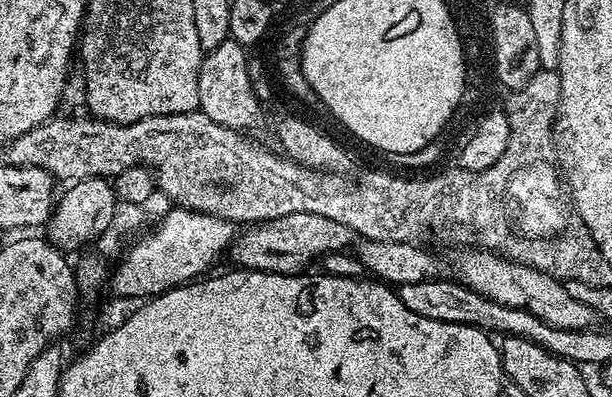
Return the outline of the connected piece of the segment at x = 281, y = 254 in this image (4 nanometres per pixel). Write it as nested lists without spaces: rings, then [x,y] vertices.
[[[296,213],[280,217],[274,221],[262,221],[254,224],[245,234],[236,238],[231,250],[233,265],[243,269],[258,269],[264,273],[301,273],[313,260],[324,259],[328,253],[343,253],[350,248],[348,246],[355,241],[355,234],[343,223],[335,223],[335,219],[327,219],[324,215],[307,215],[306,213]]]

